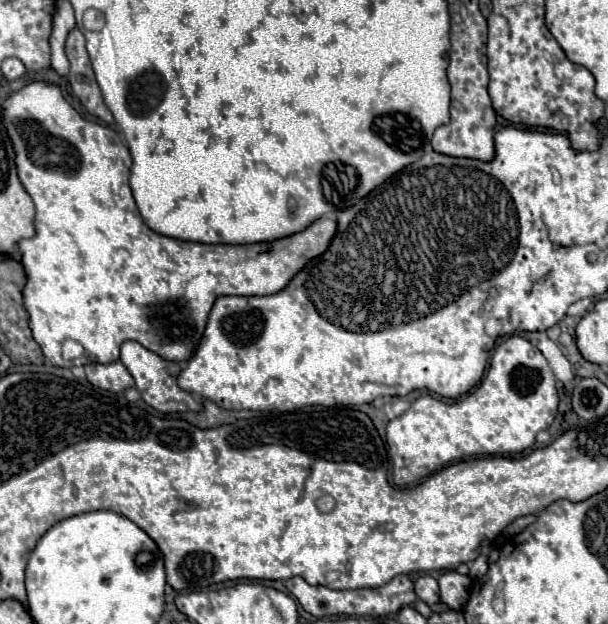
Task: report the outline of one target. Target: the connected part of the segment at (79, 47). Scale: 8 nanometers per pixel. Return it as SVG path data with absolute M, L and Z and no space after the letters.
M72 29L66 39L66 57L70 61L70 75L68 81L72 85L74 95L82 101L82 105L88 109L90 115L102 119L104 123L114 123L114 117L110 109L106 109L102 101L102 93L98 89L88 53L86 53L86 41L80 29Z

